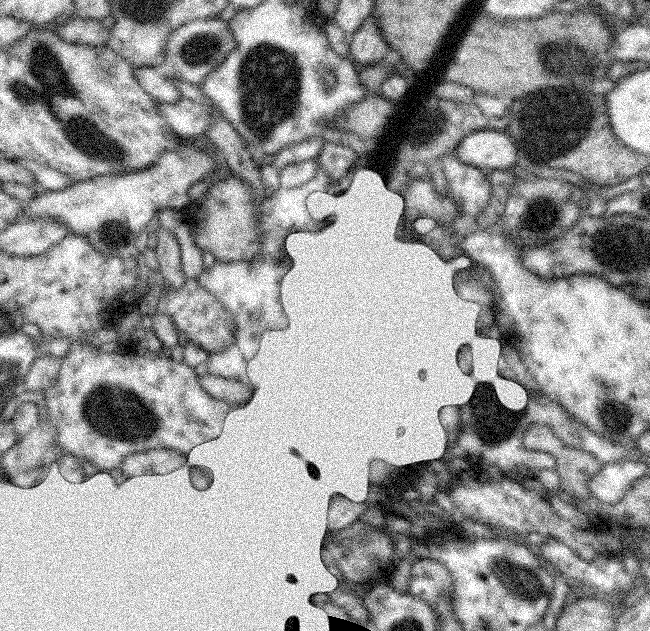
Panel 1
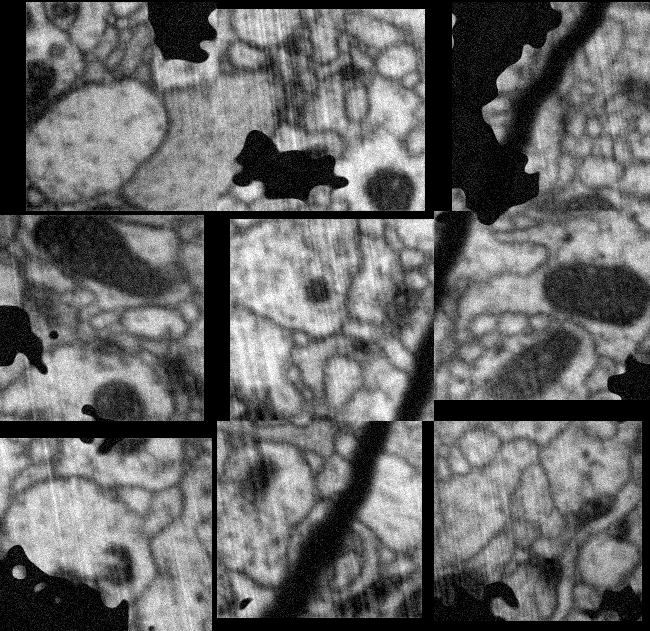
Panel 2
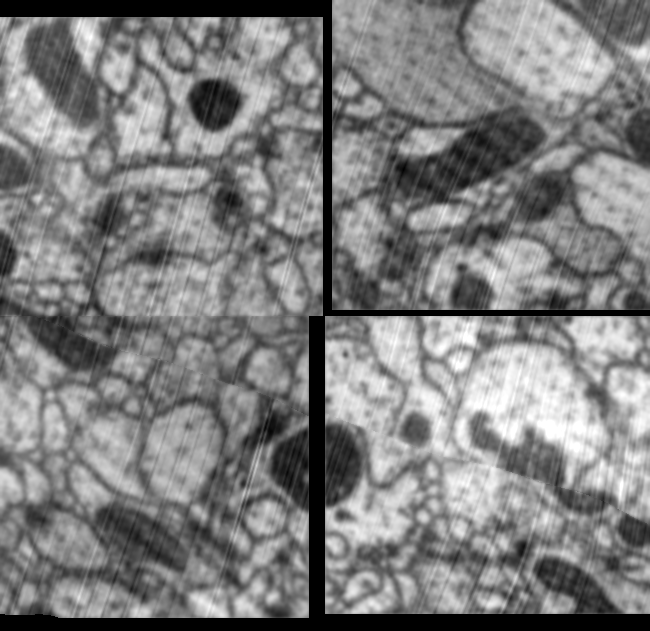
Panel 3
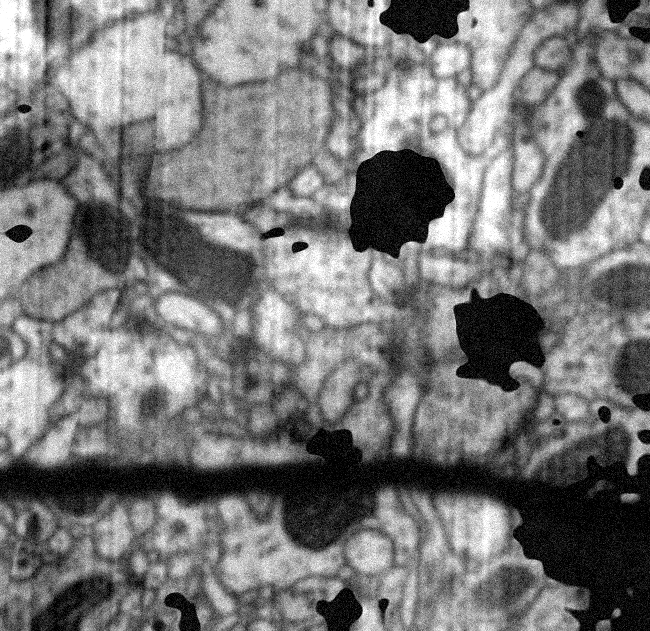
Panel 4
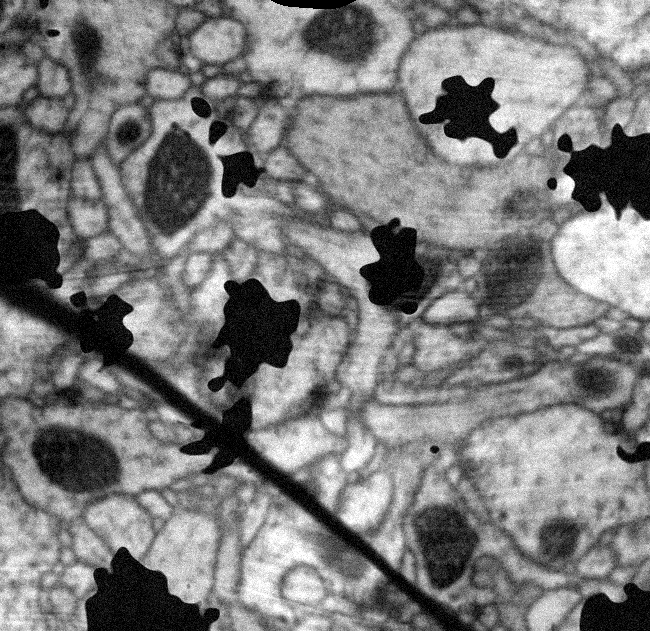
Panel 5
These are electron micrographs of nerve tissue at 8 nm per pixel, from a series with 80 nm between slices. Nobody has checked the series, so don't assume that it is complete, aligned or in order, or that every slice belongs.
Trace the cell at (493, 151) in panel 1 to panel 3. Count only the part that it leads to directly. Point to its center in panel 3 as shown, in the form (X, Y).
(434, 217)

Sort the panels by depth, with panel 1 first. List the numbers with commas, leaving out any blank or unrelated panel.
1, 5, 4, 3, 2

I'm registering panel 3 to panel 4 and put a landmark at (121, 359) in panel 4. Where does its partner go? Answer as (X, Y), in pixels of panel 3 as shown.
(508, 263)

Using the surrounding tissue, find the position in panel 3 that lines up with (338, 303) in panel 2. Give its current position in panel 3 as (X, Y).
(282, 208)

